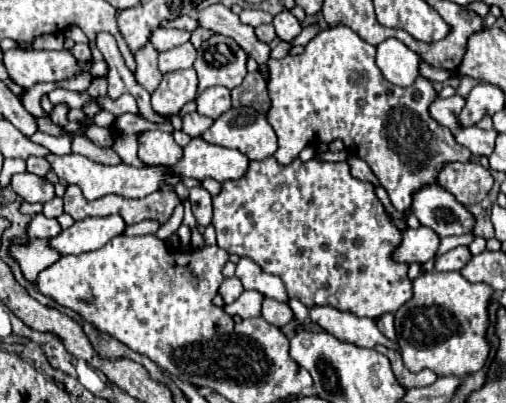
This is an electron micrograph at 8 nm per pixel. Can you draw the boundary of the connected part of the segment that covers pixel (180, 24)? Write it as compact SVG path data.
M177 16L177 18L167 18L161 22L161 28L181 28L193 32L197 28L197 20L191 16Z

